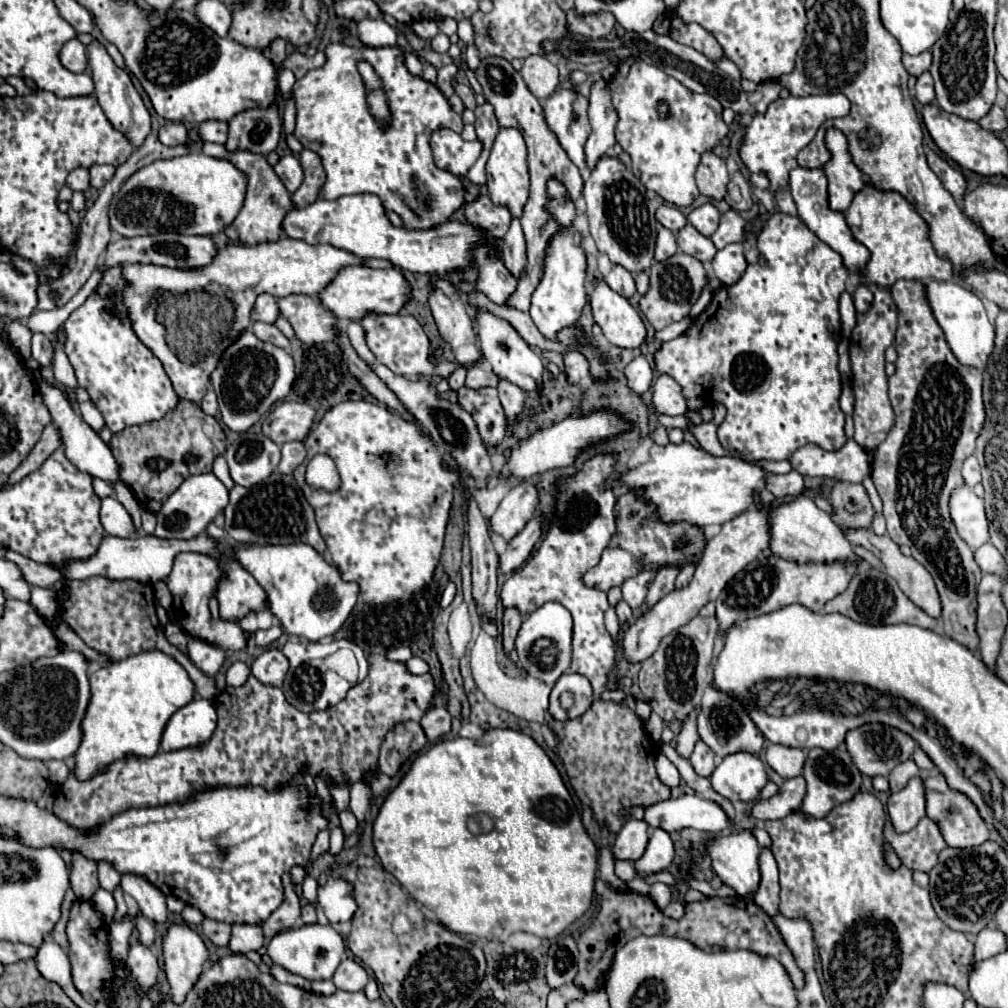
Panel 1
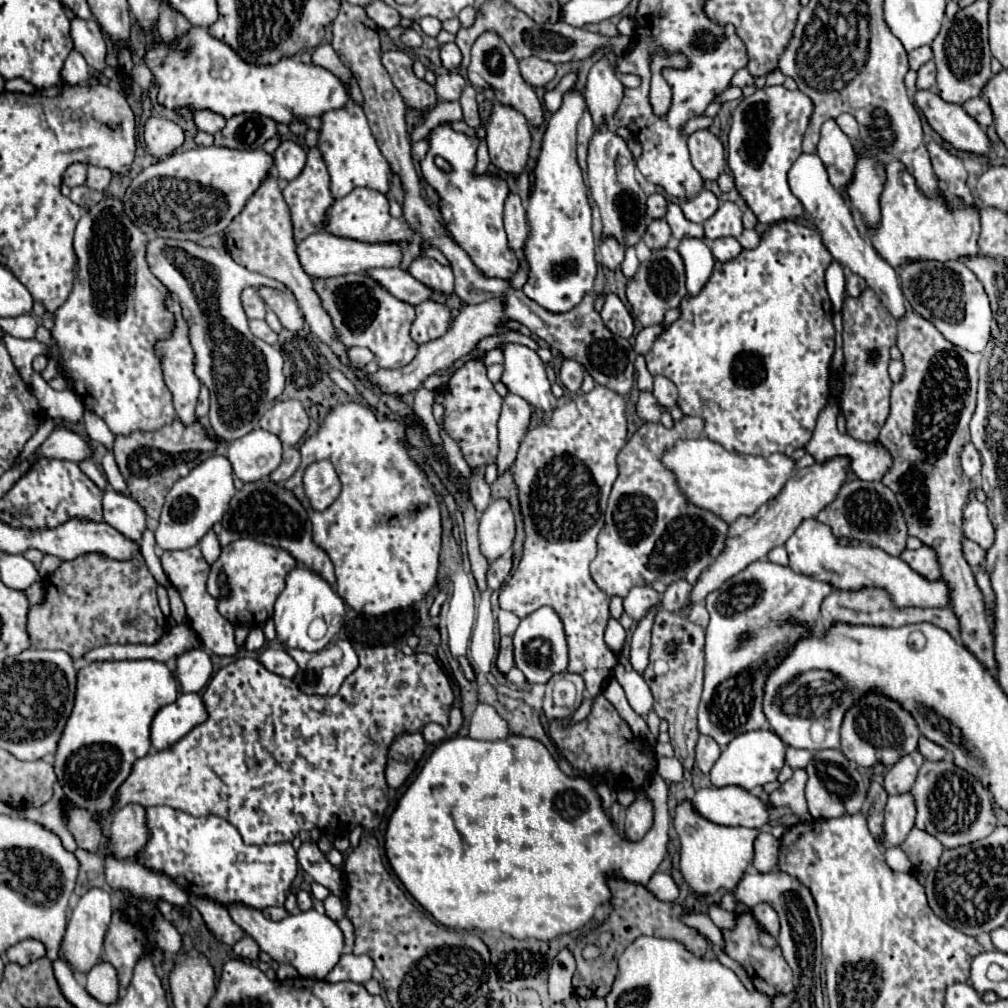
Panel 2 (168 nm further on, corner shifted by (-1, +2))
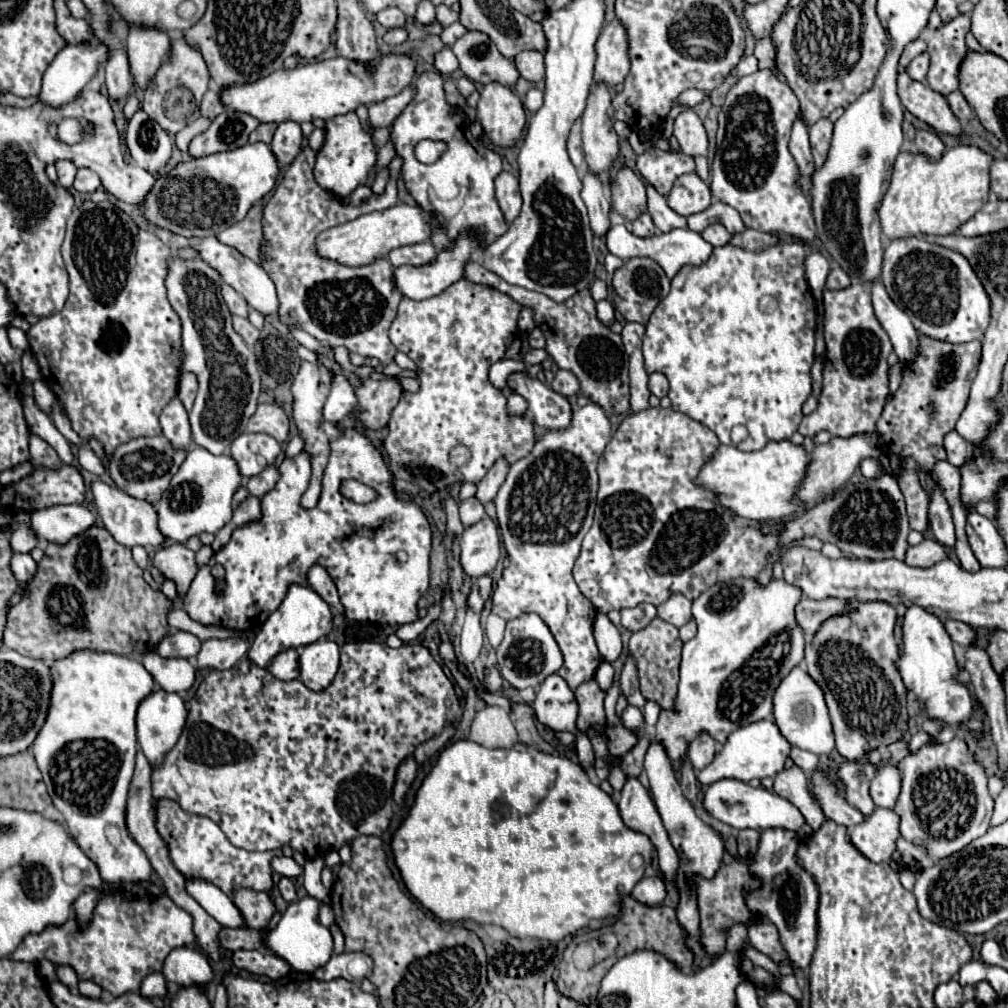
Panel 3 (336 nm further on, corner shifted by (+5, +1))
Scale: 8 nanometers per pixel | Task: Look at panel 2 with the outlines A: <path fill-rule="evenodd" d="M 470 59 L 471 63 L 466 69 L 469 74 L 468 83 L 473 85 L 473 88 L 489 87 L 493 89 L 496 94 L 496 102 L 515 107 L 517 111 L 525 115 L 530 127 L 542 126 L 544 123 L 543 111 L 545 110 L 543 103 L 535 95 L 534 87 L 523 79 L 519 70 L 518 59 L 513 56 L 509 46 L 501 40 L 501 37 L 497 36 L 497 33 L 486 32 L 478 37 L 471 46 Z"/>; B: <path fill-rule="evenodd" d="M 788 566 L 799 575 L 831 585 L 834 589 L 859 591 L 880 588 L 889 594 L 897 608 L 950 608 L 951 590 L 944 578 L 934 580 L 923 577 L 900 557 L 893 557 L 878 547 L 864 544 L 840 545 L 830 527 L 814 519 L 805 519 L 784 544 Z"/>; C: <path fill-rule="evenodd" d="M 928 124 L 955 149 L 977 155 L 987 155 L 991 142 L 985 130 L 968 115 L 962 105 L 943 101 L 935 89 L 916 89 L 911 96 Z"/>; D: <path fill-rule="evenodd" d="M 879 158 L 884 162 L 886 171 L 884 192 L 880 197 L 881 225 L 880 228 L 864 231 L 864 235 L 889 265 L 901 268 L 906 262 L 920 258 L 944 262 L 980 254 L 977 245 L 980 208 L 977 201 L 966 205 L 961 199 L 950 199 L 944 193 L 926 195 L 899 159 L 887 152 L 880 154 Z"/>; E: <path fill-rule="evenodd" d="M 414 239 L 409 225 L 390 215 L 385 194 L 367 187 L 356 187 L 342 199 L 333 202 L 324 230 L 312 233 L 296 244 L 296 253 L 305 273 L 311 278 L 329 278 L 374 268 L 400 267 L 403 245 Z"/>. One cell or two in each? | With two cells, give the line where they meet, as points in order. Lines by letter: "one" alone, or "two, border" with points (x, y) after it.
A: one
B: one
C: one
D: one
E: two, border (324, 230), (339, 236), (349, 236), (362, 241), (399, 241), (403, 244)

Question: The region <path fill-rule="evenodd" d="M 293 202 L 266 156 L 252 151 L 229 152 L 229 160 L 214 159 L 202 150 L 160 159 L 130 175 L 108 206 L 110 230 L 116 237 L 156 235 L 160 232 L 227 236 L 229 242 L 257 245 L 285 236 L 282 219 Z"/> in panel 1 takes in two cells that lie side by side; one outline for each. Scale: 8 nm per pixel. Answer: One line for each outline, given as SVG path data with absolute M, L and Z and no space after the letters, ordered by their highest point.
M202 150L160 159L130 175L108 206L110 230L116 237L156 235L160 232L202 235L224 234L242 208L247 177L229 160L214 159Z
M238 150L229 152L229 161L246 175L247 189L240 212L223 234L228 235L226 241L251 246L274 242L285 236L281 227L282 219L289 212L293 202L290 193L276 175L273 166L269 165L266 156L252 151Z

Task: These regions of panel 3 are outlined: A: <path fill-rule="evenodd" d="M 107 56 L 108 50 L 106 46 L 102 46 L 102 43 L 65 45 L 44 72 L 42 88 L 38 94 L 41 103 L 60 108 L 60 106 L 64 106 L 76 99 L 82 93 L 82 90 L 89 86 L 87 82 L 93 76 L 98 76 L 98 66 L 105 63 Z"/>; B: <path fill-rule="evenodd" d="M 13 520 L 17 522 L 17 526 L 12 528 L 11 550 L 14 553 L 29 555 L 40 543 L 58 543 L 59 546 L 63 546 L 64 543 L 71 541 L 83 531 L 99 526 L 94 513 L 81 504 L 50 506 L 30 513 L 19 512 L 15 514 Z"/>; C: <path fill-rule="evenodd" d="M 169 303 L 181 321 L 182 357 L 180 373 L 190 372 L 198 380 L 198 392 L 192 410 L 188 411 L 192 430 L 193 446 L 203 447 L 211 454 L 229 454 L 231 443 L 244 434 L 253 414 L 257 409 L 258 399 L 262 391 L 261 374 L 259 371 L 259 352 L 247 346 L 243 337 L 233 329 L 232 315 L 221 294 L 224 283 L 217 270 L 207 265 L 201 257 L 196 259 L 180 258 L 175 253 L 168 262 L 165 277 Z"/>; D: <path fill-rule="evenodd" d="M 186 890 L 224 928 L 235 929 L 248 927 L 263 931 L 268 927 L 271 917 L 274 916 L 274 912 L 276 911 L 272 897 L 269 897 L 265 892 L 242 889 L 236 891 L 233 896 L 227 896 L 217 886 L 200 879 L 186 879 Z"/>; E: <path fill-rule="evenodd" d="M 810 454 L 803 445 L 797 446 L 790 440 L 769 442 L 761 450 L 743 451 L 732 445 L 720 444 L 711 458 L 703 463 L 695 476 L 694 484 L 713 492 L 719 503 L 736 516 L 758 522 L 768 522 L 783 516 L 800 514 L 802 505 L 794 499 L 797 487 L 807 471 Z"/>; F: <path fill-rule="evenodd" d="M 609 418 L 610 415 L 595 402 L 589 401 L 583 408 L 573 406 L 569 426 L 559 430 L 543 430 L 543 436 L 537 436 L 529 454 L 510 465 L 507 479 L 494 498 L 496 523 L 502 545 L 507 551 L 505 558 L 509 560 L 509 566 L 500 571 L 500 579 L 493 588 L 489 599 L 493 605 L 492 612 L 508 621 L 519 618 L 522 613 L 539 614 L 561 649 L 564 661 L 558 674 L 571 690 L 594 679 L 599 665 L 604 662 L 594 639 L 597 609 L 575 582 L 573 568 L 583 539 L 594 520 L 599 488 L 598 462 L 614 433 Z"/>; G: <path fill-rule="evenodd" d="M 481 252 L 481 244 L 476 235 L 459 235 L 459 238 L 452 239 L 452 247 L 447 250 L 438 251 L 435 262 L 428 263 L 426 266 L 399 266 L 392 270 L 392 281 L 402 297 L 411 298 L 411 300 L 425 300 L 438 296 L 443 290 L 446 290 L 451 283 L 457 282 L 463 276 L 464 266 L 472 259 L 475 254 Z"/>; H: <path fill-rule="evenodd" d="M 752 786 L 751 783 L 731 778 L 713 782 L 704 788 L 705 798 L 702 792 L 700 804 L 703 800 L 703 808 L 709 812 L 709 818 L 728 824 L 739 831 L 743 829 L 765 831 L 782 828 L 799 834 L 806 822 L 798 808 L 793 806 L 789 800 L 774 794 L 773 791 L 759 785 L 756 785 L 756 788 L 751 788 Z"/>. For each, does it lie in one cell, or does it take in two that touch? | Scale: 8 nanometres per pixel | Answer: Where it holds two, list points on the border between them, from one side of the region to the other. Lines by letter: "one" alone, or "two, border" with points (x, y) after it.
A: one
B: two, border (30, 513), (28, 525), (33, 535), (40, 542)
C: one
D: two, border (233, 896), (233, 901), (247, 926)
E: one
F: one
G: one
H: one

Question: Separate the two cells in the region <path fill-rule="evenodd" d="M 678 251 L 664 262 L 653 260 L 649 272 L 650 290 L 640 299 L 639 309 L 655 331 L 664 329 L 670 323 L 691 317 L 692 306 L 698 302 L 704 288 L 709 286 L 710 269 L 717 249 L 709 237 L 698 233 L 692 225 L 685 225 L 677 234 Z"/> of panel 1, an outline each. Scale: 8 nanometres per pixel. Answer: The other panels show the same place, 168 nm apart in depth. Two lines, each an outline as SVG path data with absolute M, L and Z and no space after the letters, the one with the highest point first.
M685 225L677 234L678 251L690 255L702 264L710 266L715 259L717 249L709 237L698 233L692 225Z
M677 251L664 262L653 260L649 272L650 290L640 299L639 309L655 331L664 329L670 323L691 317L692 306L698 302L704 288L709 286L710 269L701 261Z

